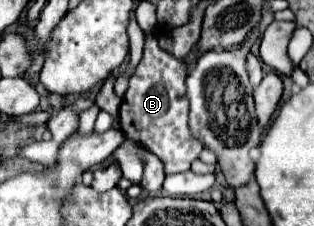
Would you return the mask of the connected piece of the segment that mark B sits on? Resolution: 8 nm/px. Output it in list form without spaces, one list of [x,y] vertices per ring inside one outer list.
[[[146,33],[142,61],[130,77],[130,87],[120,105],[120,127],[128,139],[140,143],[144,149],[154,153],[164,163],[166,175],[188,171],[190,163],[204,149],[202,143],[198,143],[198,139],[190,135],[186,77],[186,61],[176,59],[174,55],[164,51],[158,45],[154,33]]]

